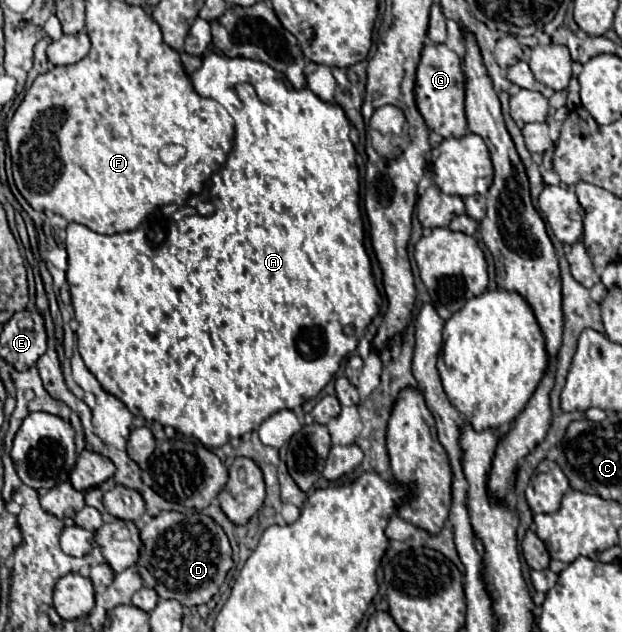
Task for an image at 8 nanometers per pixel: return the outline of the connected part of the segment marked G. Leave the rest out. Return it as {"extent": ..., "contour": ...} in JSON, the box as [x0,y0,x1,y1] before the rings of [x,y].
{"extent":[415,42,467,138],"contour":[[[427,42],[421,50],[421,58],[415,72],[415,104],[429,130],[443,138],[463,138],[467,134],[465,120],[465,74],[459,56],[445,44],[435,46]]]}

